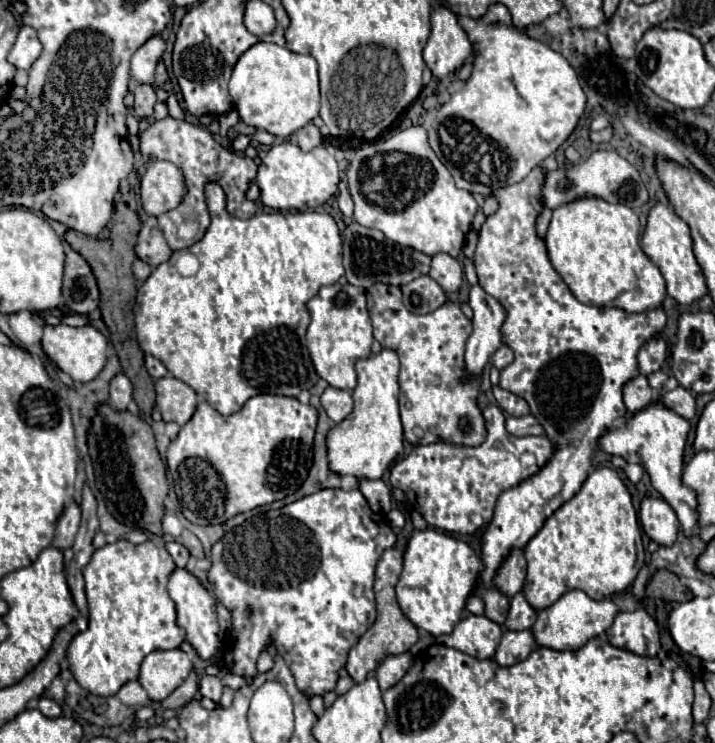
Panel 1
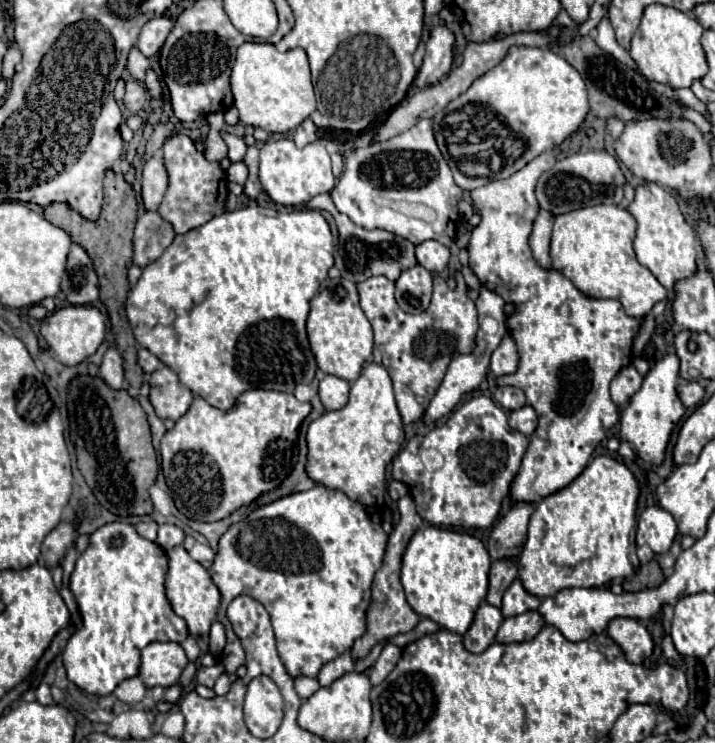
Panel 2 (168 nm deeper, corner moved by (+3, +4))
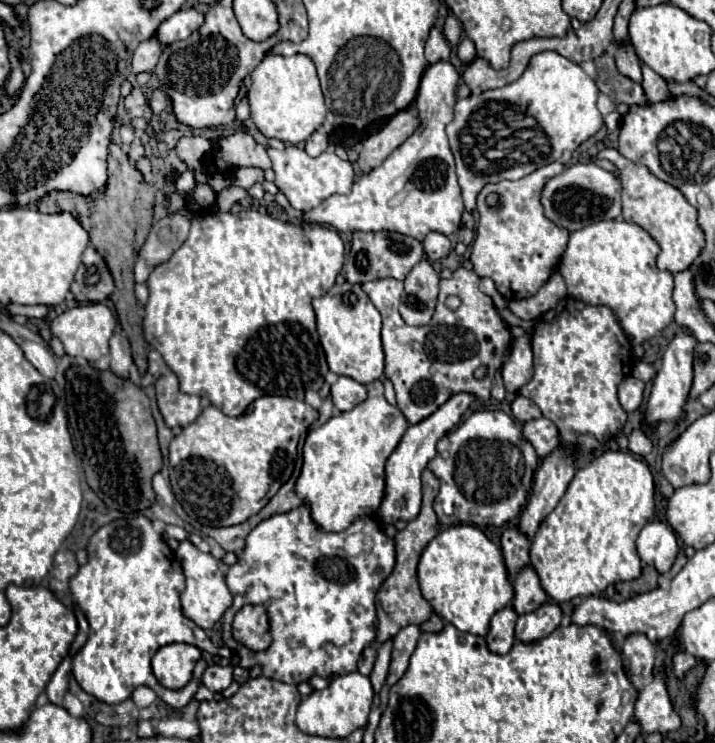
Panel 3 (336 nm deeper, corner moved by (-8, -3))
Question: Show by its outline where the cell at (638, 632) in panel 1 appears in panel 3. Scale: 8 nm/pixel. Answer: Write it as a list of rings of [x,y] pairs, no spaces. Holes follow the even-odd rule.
[[[631,634],[623,644],[623,658],[635,676],[651,676],[655,666],[655,644],[645,634]]]

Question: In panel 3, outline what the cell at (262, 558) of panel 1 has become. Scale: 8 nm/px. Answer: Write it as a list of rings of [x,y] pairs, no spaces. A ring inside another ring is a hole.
[[[301,504],[295,510],[275,514],[251,530],[245,548],[239,554],[239,560],[227,570],[227,586],[233,594],[233,606],[223,616],[223,642],[229,650],[239,654],[241,668],[251,670],[251,666],[261,666],[265,678],[285,680],[287,684],[309,682],[311,676],[329,678],[329,676],[355,672],[363,648],[375,640],[377,634],[375,596],[383,580],[391,574],[393,566],[395,566],[395,544],[385,532],[381,532],[381,526],[371,516],[359,516],[343,532],[325,532],[311,518],[309,504]],[[355,532],[363,532],[365,542],[369,546],[369,552],[363,558],[353,558],[343,550],[345,538]],[[245,604],[263,604],[269,610],[273,644],[267,652],[251,652],[231,636],[233,616]]]

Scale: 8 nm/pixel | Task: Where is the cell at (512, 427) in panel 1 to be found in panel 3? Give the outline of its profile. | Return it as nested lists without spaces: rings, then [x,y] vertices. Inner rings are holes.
[[[543,416],[523,424],[523,436],[527,440],[531,440],[531,444],[535,446],[535,450],[541,458],[549,456],[559,446],[557,434],[559,434],[557,426],[549,418],[543,418]]]

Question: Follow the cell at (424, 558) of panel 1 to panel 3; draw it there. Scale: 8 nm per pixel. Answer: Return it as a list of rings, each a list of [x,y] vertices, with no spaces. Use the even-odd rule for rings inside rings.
[[[469,524],[449,526],[427,544],[419,560],[417,578],[421,594],[433,612],[457,630],[475,636],[485,636],[491,616],[513,600],[513,586],[507,580],[501,550],[477,526]]]

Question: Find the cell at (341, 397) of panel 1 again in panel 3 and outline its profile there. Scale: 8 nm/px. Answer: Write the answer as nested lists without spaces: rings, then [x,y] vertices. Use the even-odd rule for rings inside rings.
[[[339,376],[339,380],[331,386],[331,398],[341,412],[347,412],[367,398],[367,390],[363,384],[355,382],[353,378]]]

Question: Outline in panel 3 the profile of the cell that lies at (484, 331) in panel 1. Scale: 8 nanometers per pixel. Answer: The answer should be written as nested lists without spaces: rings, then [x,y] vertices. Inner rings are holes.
[[[457,392],[453,394],[439,410],[435,410],[431,416],[421,420],[415,426],[409,426],[405,436],[401,438],[395,452],[389,456],[385,466],[385,500],[381,504],[381,518],[387,524],[395,524],[397,520],[413,520],[419,514],[421,508],[421,472],[427,466],[427,462],[435,456],[435,444],[439,438],[443,438],[451,428],[455,428],[463,416],[463,412],[469,408],[469,404],[475,400],[473,394]]]

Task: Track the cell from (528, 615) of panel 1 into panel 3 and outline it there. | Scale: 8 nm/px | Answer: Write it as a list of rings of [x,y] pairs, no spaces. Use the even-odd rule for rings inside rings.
[[[531,566],[523,568],[523,572],[519,572],[519,576],[513,580],[513,590],[515,590],[515,598],[513,598],[511,606],[517,614],[535,612],[539,606],[549,602],[547,594],[543,592],[543,588],[539,584],[537,574]]]

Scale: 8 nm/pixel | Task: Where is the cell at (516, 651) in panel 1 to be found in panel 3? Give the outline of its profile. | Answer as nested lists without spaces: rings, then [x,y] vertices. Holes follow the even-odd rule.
[[[553,602],[543,604],[531,614],[523,614],[515,626],[515,640],[519,642],[535,642],[549,636],[561,622],[561,608]]]

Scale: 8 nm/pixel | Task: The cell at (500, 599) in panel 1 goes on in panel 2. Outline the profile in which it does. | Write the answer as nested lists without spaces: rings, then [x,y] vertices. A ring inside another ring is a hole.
[[[492,561],[492,565],[490,565],[490,587],[488,587],[486,601],[490,605],[500,607],[502,595],[510,587],[510,583],[516,579],[516,575],[518,575],[516,561]]]

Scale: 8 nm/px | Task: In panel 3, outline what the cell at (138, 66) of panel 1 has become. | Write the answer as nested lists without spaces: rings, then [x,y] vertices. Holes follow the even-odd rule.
[[[183,8],[159,26],[159,30],[155,34],[155,40],[161,46],[171,46],[179,40],[187,40],[191,36],[191,32],[197,30],[201,24],[203,24],[203,14],[201,12],[197,12],[195,8]]]

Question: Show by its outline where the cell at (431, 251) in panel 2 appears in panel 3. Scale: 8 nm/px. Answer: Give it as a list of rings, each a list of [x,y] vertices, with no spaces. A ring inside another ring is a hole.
[[[431,232],[423,240],[423,250],[431,262],[439,262],[439,260],[447,258],[453,248],[451,248],[451,242],[447,236],[443,236],[439,232]]]

